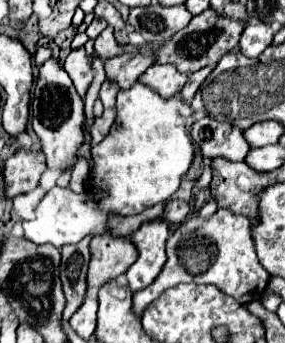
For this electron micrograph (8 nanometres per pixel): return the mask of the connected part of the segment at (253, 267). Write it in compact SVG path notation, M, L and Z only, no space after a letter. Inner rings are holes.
M219 208L211 218L193 216L179 224L179 228L167 240L165 268L153 284L133 294L133 312L141 316L155 298L159 298L167 288L181 282L215 284L221 292L233 296L239 304L259 300L269 284L269 274L257 258L249 220L245 216L237 216Z

